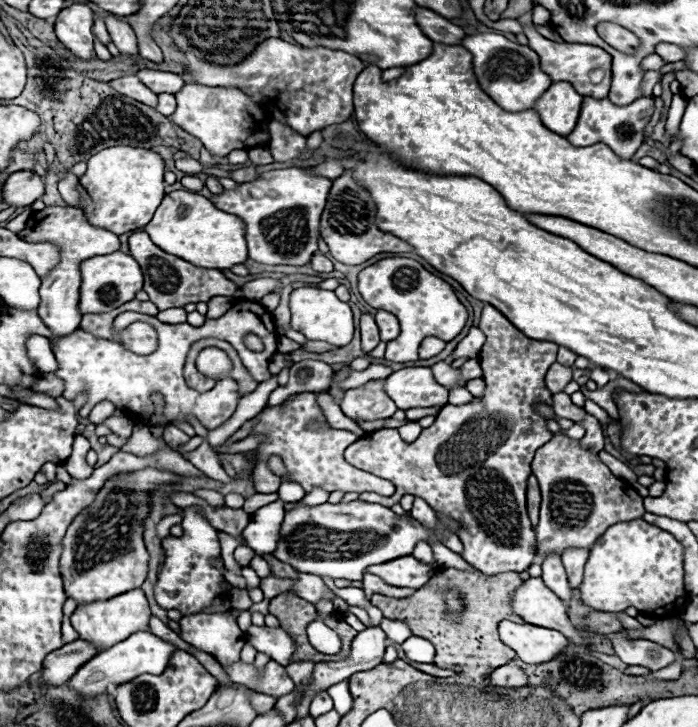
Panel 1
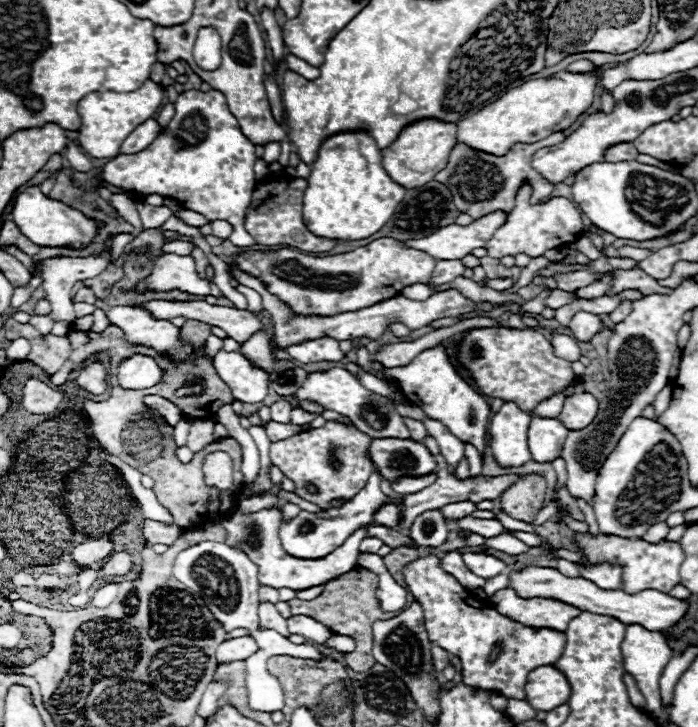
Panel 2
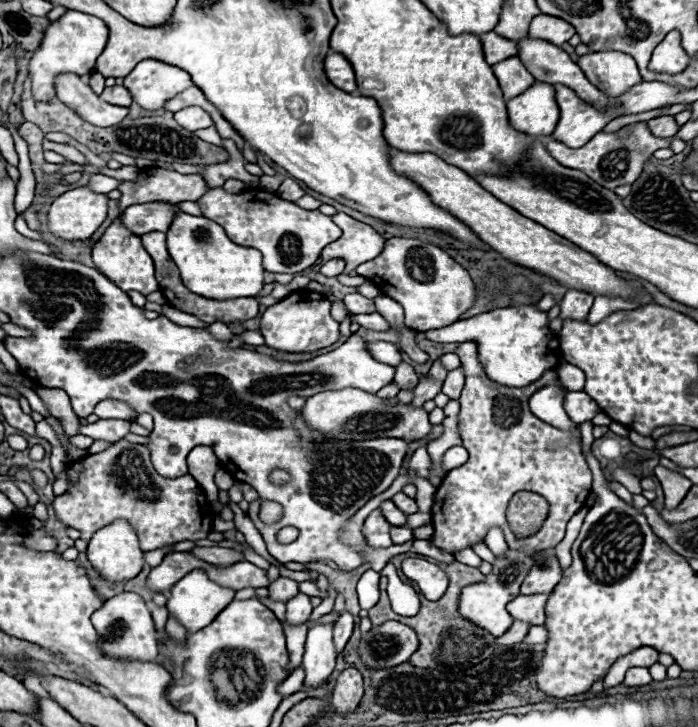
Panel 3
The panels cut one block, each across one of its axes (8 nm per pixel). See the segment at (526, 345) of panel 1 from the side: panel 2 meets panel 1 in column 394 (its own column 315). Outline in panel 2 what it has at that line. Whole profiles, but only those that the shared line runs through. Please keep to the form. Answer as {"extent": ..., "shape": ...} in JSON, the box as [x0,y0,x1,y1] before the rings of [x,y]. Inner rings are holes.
{"extent":[270,422,374,509],"shape":[[[326,422],[322,428],[314,428],[310,432],[302,432],[298,436],[280,440],[280,442],[272,442],[270,444],[270,458],[274,458],[274,466],[278,466],[286,478],[290,478],[296,484],[296,494],[308,502],[312,502],[320,506],[322,509],[330,507],[329,501],[334,499],[350,500],[354,494],[358,494],[358,490],[362,490],[368,482],[368,476],[374,472],[374,464],[370,462],[368,456],[368,448],[372,438],[366,436],[364,432],[360,432],[360,446],[356,450],[342,450],[340,458],[344,458],[342,470],[334,472],[328,462],[326,462],[326,454],[330,450],[330,446],[334,442],[340,442],[344,438],[344,428],[336,422]],[[308,484],[314,484],[318,488],[318,492],[308,492]]]}

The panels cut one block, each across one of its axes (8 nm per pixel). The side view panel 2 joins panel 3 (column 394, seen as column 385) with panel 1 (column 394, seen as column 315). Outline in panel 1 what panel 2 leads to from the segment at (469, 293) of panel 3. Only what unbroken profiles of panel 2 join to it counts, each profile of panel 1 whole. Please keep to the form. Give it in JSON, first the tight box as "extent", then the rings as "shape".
{"extent":[358,258,468,362],"shape":[[[384,258],[364,268],[358,274],[358,290],[372,308],[392,312],[400,322],[398,338],[388,342],[386,348],[386,360],[390,362],[418,360],[418,346],[426,336],[436,336],[450,342],[462,332],[468,318],[468,312],[456,298],[452,286],[430,274],[420,262],[412,258]]]}

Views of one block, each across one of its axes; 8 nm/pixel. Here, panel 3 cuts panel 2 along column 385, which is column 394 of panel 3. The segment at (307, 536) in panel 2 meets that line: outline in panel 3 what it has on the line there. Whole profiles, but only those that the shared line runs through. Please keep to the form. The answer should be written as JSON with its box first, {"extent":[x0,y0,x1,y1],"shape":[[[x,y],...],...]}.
{"extent":[390,492,418,514],"shape":[[[398,492],[398,494],[394,494],[392,498],[390,498],[404,514],[414,514],[414,512],[418,512],[418,508],[416,508],[416,502],[412,500],[412,498],[408,498],[406,494],[402,494],[402,492]]]}

